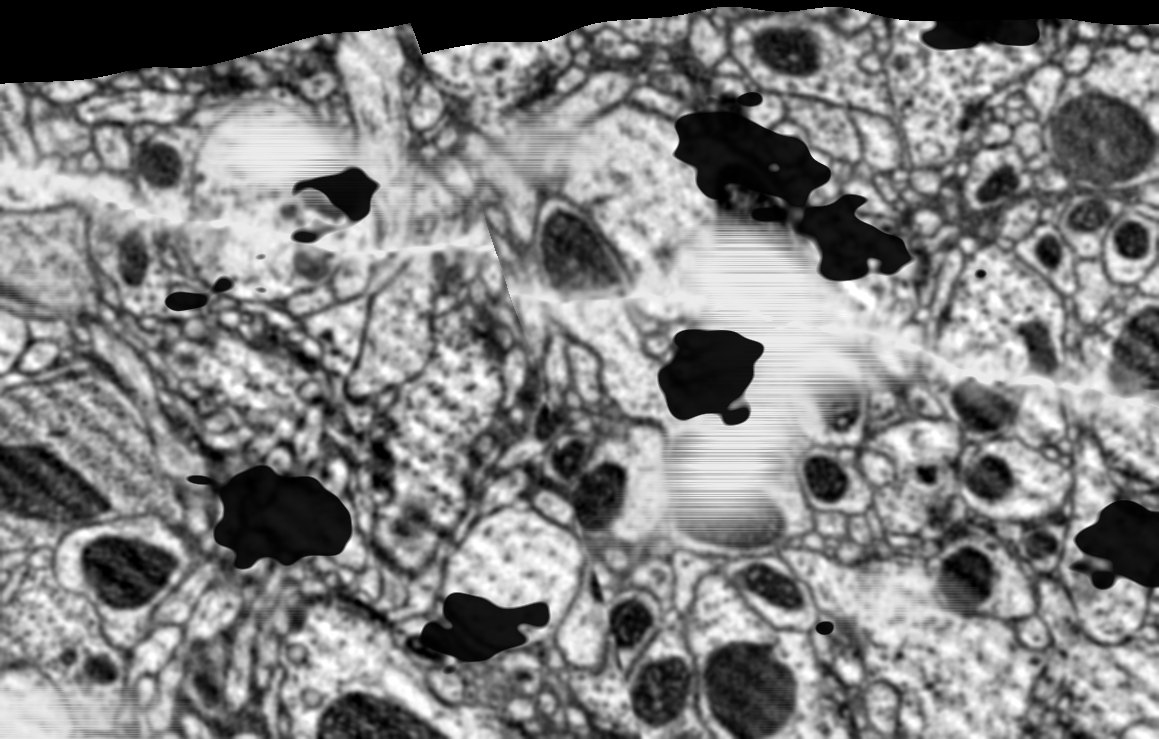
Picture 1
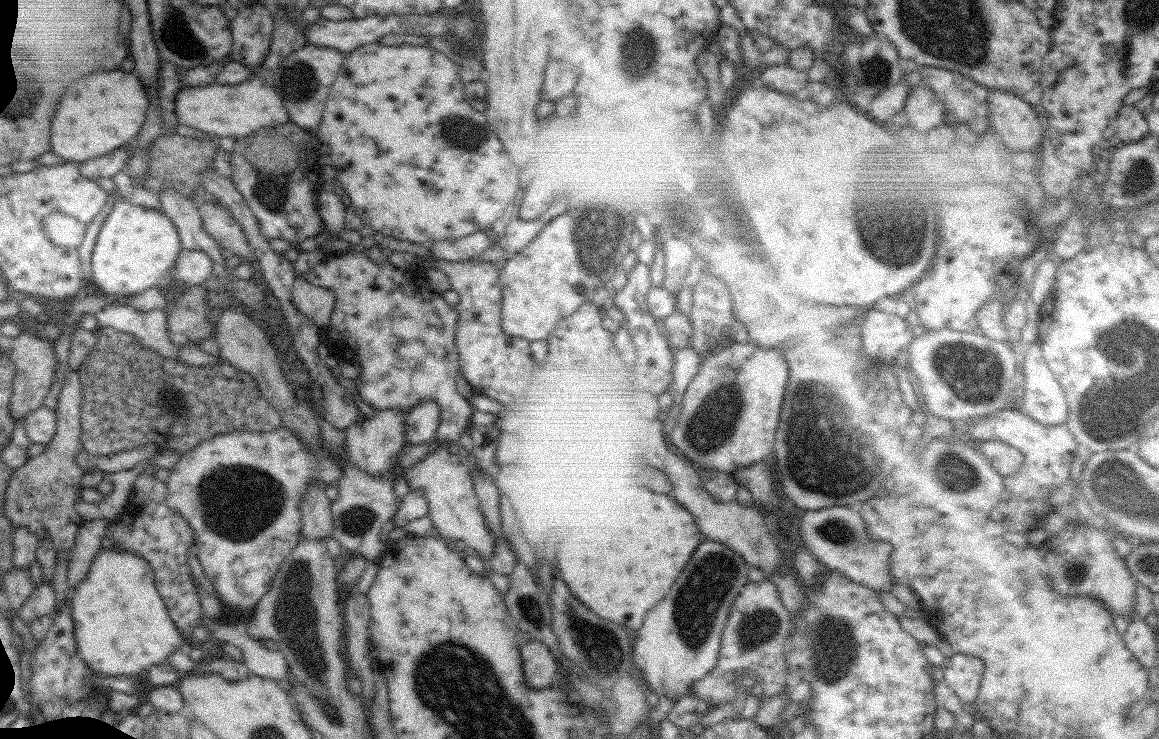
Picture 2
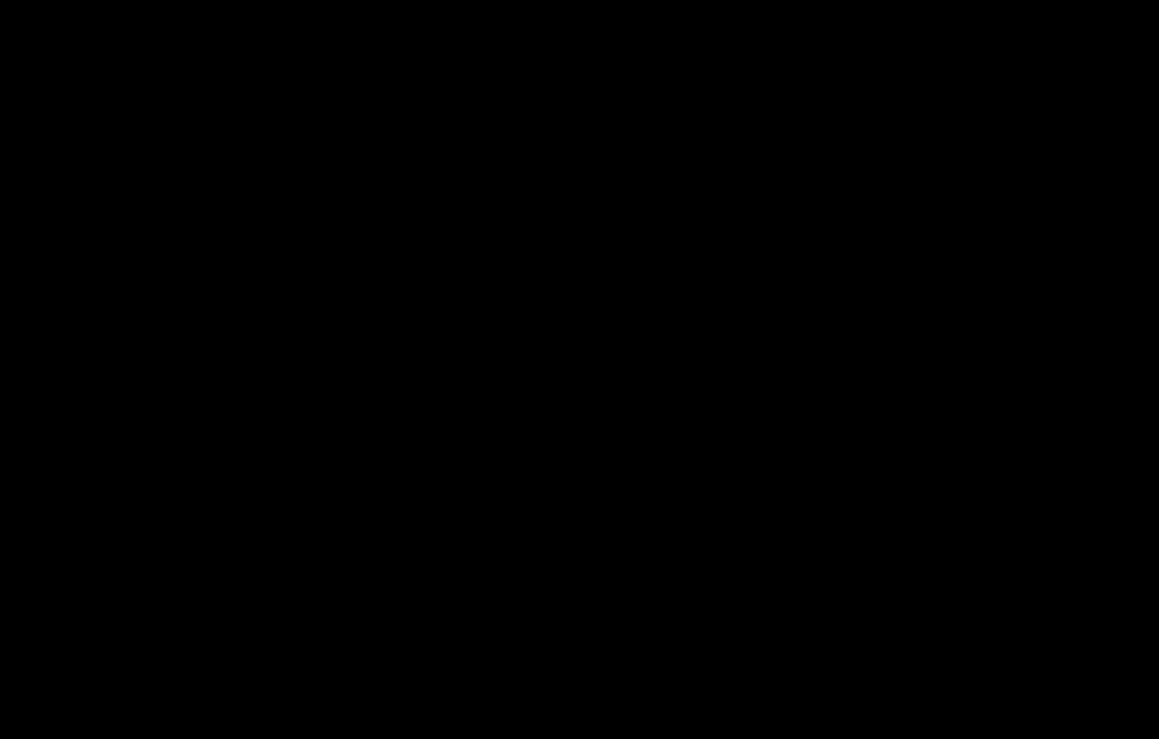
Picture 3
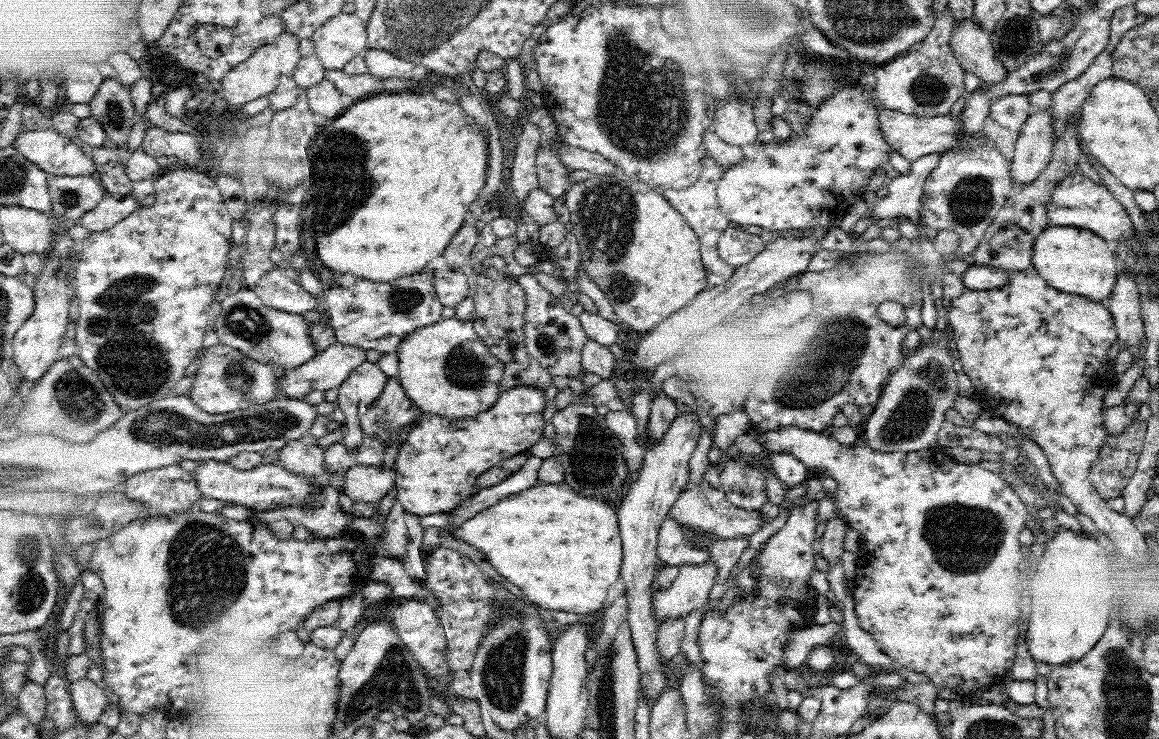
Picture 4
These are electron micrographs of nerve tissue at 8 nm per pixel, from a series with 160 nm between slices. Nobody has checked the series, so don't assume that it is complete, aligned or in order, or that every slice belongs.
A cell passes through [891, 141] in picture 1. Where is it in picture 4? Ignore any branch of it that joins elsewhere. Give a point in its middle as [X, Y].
[257, 79]

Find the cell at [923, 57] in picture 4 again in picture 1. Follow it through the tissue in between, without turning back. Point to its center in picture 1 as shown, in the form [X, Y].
[162, 167]

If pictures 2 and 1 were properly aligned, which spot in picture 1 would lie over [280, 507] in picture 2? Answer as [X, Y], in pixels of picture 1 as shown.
[168, 579]

